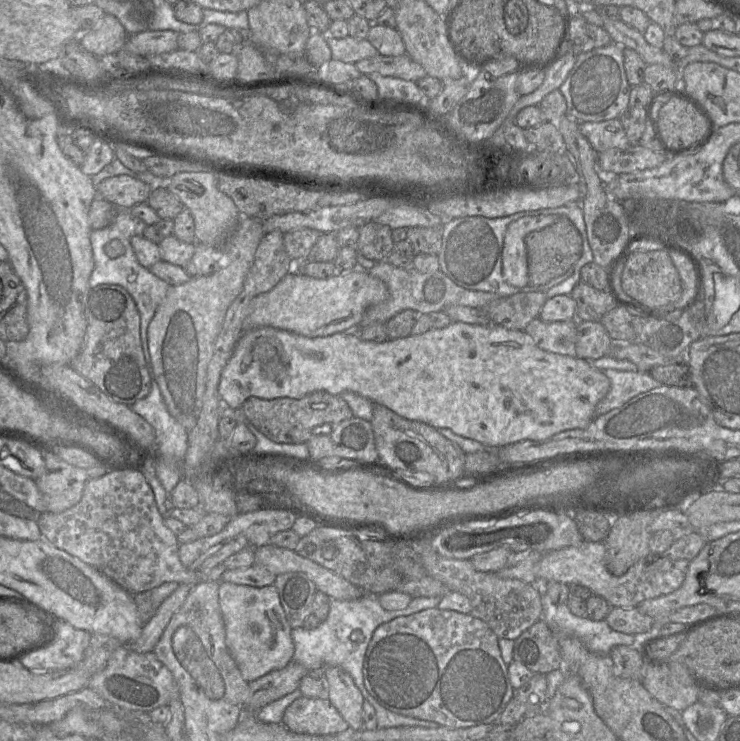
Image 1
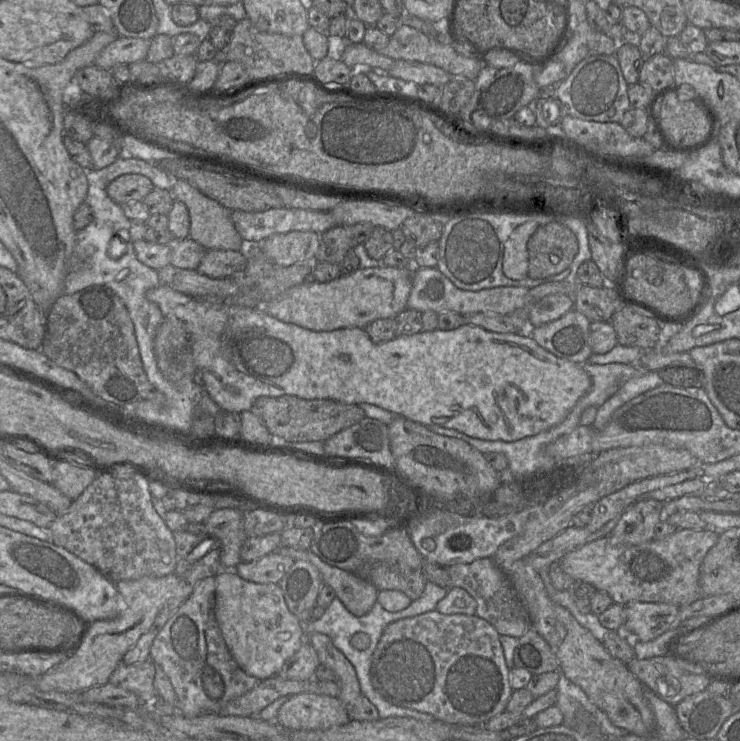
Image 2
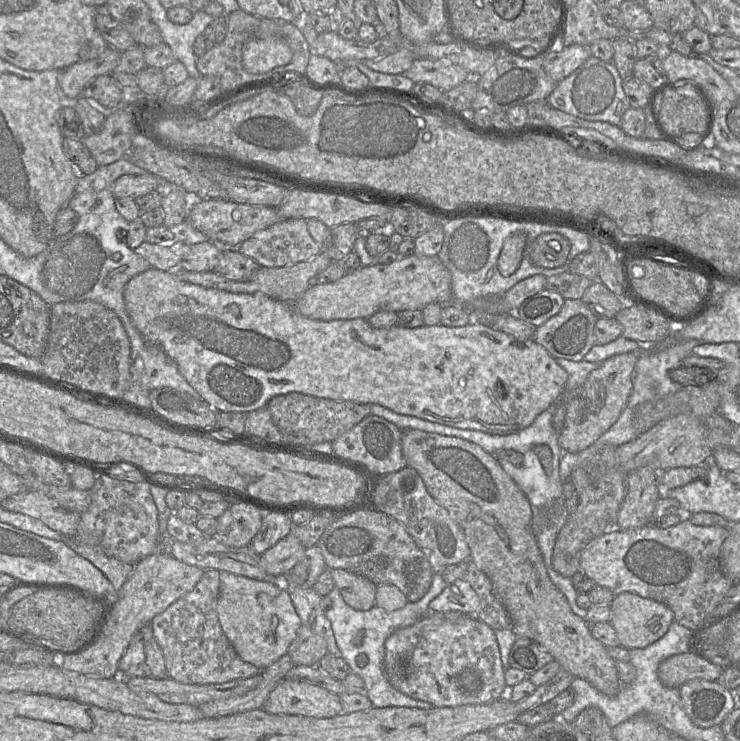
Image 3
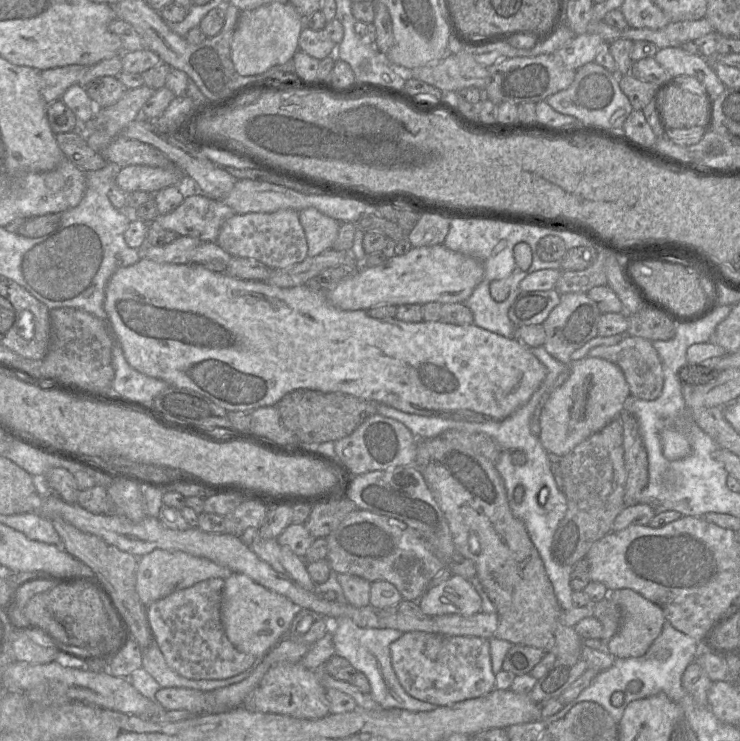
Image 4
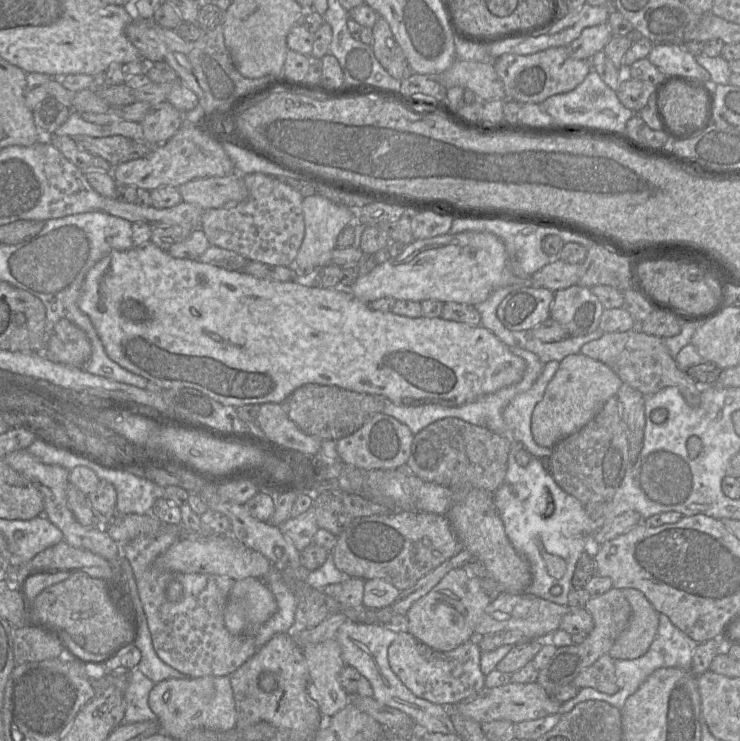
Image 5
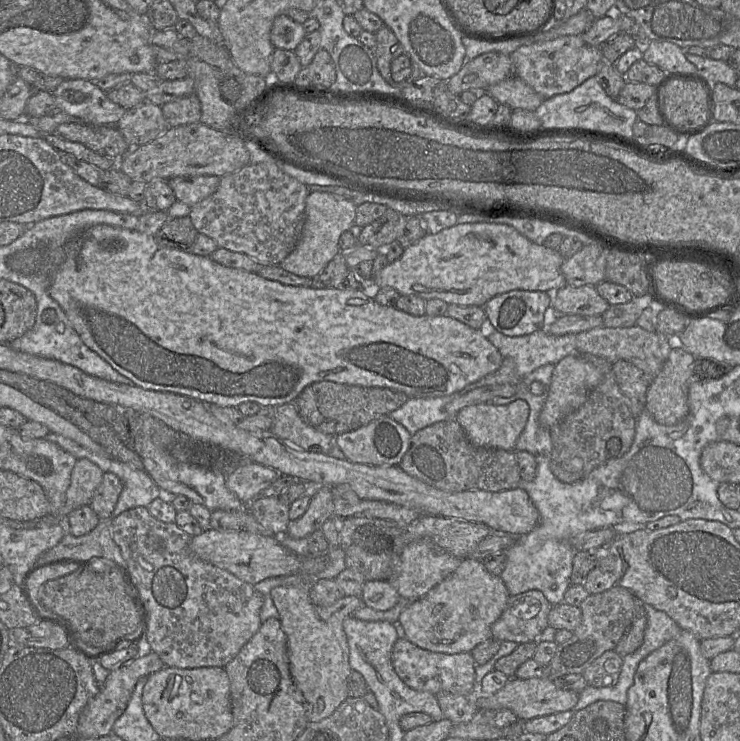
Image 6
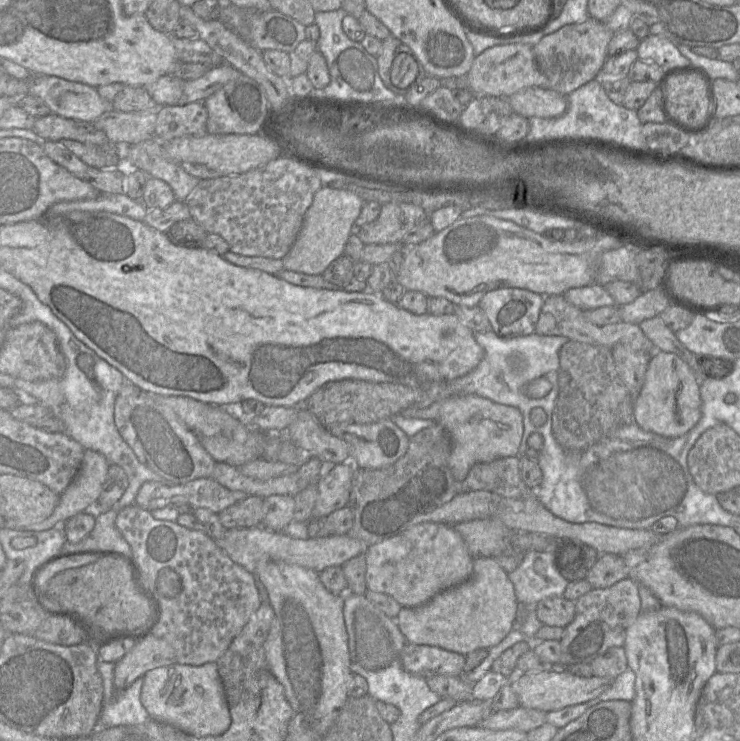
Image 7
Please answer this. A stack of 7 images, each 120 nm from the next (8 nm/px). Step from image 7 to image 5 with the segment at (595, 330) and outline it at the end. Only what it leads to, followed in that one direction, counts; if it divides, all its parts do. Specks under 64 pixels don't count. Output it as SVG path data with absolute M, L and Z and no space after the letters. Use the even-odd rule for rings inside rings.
M635 328L627 332L604 333L601 338L584 344L580 353L606 364L624 384L638 390L645 397L666 387L676 387L689 406L698 407L701 403L701 386L678 368L664 340Z

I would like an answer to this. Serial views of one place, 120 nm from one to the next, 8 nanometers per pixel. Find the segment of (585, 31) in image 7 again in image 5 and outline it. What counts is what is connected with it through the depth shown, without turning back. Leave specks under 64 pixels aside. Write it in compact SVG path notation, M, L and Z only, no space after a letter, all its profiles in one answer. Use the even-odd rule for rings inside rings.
M567 46L552 47L529 55L504 54L492 62L502 80L506 100L519 104L540 104L550 96L570 92L592 70L590 60L572 58Z

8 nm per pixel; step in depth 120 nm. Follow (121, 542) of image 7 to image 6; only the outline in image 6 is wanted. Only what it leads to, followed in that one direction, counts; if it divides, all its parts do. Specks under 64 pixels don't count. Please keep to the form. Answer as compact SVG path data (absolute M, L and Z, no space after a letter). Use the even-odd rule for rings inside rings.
M112 517L100 519L97 526L89 533L75 537L70 533L65 534L62 540L44 552L36 562L36 566L46 565L61 560L75 560L92 562L97 557L106 558L118 565L126 565L119 546L111 534Z

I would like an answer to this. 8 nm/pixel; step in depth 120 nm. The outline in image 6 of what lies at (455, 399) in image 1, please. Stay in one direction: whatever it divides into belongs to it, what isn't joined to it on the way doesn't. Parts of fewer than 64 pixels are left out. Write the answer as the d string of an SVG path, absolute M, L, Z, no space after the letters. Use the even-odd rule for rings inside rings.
M107 224L96 225L83 233L83 243L76 260L67 257L53 278L49 294L63 309L82 341L136 386L147 390L171 392L221 407L237 408L242 403L256 402L263 408L272 408L293 402L304 388L321 381L389 388L402 392L409 398L443 397L457 393L469 384L496 372L504 360L499 350L486 337L486 329L473 329L447 315L413 316L394 306L380 305L374 299L374 287L367 286L364 290L341 290L285 285L263 278L257 273L226 267L209 256L159 245L154 235Z

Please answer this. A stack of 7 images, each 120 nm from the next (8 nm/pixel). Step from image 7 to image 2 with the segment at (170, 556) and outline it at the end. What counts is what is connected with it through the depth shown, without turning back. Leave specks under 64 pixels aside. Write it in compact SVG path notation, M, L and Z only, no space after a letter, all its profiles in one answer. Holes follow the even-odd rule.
M216 576L201 580L189 598L166 622L155 638L150 659L160 665L170 679L178 699L177 711L192 718L203 714L220 714L225 705L252 690L259 680L243 671L231 655L216 619Z

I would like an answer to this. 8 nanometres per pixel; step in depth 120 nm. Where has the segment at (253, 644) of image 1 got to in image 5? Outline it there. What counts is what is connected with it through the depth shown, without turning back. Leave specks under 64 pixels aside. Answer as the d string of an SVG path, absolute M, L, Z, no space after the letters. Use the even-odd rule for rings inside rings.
M245 578L236 581L230 591L224 624L234 635L253 632L277 609L276 599L263 579Z

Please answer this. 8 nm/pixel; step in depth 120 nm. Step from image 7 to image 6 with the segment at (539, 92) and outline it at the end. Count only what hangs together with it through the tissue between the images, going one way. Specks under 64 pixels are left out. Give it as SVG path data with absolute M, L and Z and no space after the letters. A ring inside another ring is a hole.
M517 76L509 77L490 86L486 92L499 104L507 105L512 110L535 111L545 100Z

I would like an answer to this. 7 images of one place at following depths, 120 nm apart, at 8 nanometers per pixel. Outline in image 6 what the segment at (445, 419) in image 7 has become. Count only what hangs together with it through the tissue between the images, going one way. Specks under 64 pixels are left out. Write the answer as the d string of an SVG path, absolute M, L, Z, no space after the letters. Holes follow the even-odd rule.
M516 400L507 405L480 403L462 408L456 415L469 440L476 446L516 451L516 442L522 433L529 415L529 405L524 400Z

